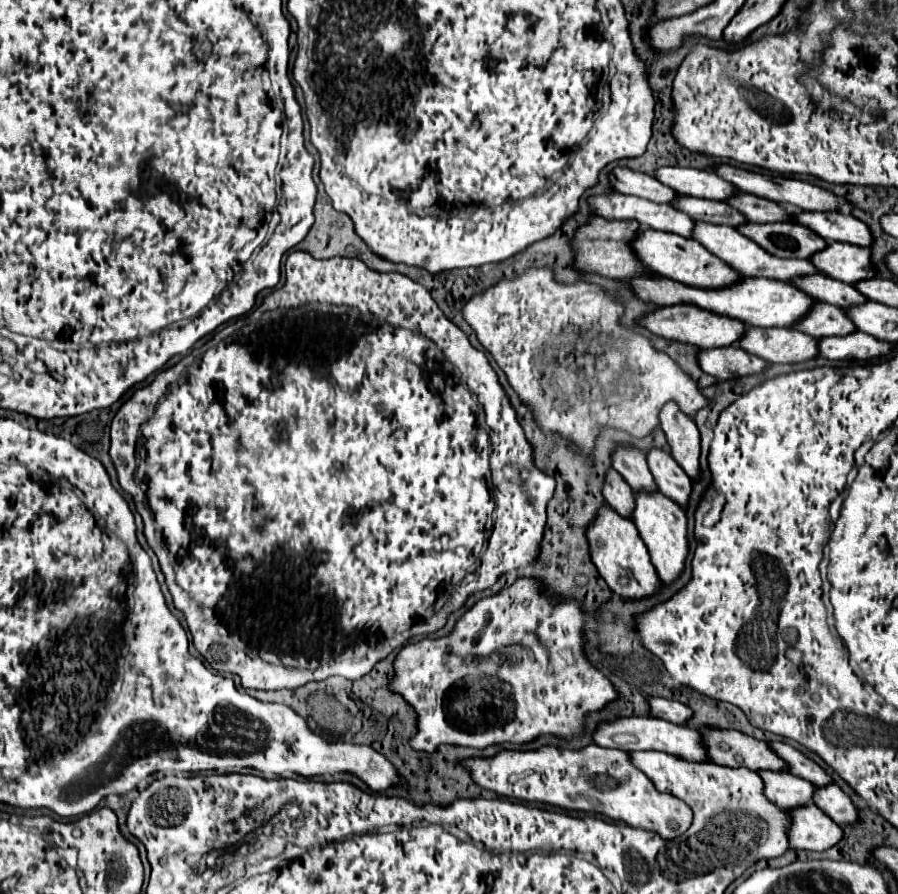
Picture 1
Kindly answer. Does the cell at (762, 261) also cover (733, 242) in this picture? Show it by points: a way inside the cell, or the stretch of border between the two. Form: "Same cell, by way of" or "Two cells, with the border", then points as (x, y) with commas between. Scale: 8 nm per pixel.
Same cell, by way of (748, 252)

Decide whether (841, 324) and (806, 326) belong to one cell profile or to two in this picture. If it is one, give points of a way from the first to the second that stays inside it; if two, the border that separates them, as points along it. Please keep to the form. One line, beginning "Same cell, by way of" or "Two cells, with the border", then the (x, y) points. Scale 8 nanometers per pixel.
Same cell, by way of (823, 328)

